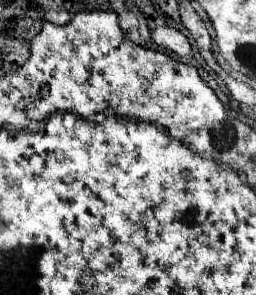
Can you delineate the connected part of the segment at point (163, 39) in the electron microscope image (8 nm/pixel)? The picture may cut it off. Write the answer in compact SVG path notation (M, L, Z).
M158 27L152 31L152 41L164 49L170 49L172 53L182 53L182 51L190 51L190 43L188 39L172 27Z

